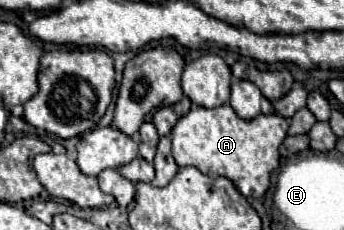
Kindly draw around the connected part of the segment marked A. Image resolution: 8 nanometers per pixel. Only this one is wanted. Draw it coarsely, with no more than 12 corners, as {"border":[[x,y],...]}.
{"border":[[192,106],[172,156],[260,198],[288,120]]}

